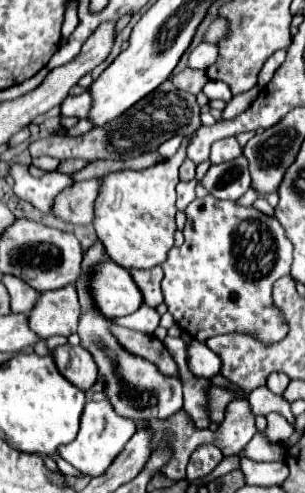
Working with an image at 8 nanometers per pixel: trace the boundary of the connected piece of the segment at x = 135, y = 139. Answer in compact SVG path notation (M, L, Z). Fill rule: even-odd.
M171 81L161 83L149 97L143 97L133 105L133 109L127 109L117 121L109 121L109 125L103 125L101 129L91 129L85 135L79 137L45 137L35 139L29 145L31 157L49 155L55 159L85 159L85 161L99 161L99 159L113 159L113 161L127 161L131 157L139 157L143 153L155 151L161 143L167 139L181 135L187 137L193 131L197 131L201 125L199 121L199 105L195 101L195 95L179 91L173 87Z

